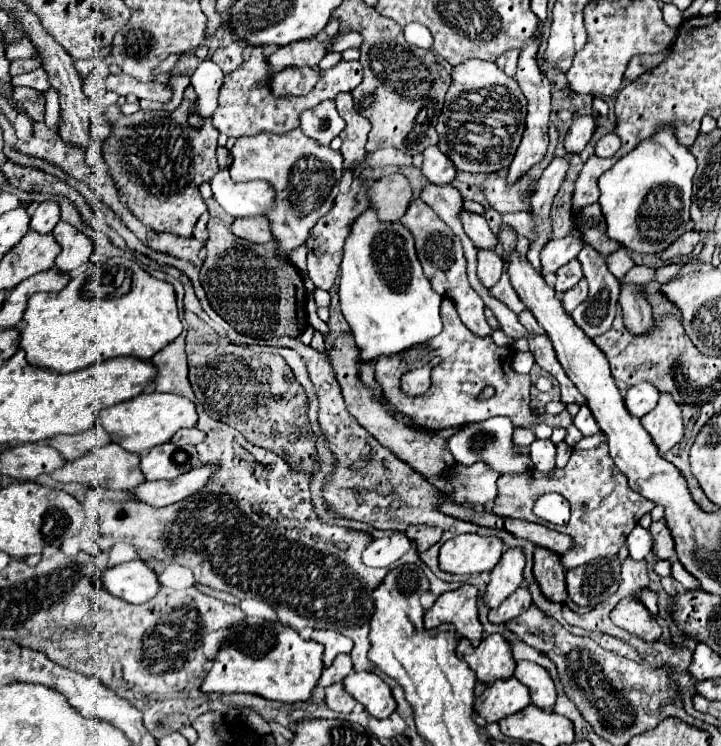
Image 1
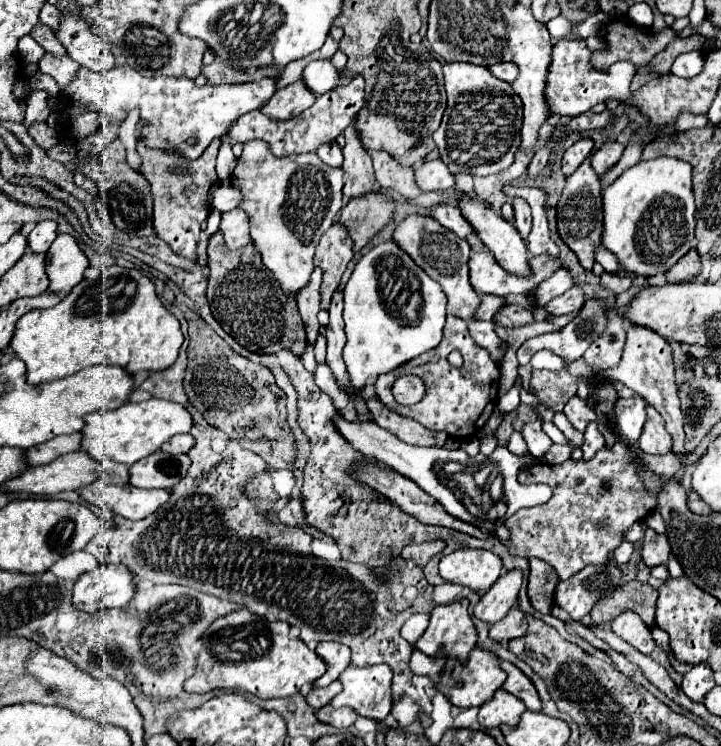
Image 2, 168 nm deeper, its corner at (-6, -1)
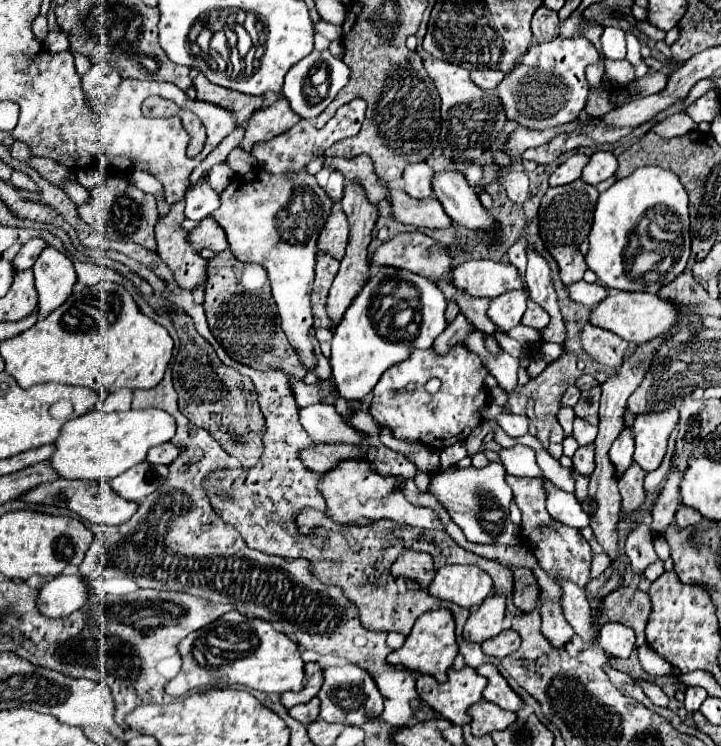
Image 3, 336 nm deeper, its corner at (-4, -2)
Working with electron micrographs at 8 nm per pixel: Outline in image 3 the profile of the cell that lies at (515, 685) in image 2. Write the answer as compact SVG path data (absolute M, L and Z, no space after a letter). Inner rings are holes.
M481 664L479 668L479 674L483 674L485 678L489 678L489 684L483 692L483 698L489 700L489 702L495 702L497 706L505 708L505 710L521 710L525 704L523 700L519 698L519 694L513 692L513 688L507 684L507 680L501 676L501 672L497 670L495 664Z

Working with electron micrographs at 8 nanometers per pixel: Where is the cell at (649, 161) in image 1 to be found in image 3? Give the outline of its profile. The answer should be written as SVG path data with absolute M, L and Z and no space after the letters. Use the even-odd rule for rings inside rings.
M643 166L601 192L595 208L593 228L589 232L589 252L585 260L587 266L599 276L603 286L617 290L657 292L667 282L675 280L683 268L687 268L689 254L691 236L687 192L679 182L679 176L675 176L671 170L659 166ZM649 210L653 210L659 226L669 232L669 240L661 242L661 248L657 244L655 250L643 248L635 230L639 220Z

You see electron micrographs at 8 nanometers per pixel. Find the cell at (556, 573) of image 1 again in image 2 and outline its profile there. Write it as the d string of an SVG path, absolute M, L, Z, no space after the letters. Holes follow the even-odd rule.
M529 559L529 583L527 595L531 605L539 613L551 613L553 609L553 589L559 577L555 577L553 567L539 559Z

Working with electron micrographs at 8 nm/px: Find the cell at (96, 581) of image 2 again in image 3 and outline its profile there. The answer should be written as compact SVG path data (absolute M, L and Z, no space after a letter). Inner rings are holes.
M55 576L39 592L39 610L45 616L59 618L81 610L91 596L91 584L83 576Z

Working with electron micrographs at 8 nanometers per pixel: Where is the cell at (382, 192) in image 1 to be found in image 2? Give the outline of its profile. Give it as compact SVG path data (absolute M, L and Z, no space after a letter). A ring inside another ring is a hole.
M369 193L365 197L351 199L339 215L339 223L347 229L353 241L353 253L361 251L367 241L377 235L393 217L395 203L385 193Z

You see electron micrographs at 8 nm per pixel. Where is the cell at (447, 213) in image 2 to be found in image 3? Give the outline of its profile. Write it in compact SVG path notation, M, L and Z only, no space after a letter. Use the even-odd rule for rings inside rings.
M391 190L391 204L395 218L403 224L417 228L449 228L453 224L435 196L417 200L403 190Z

